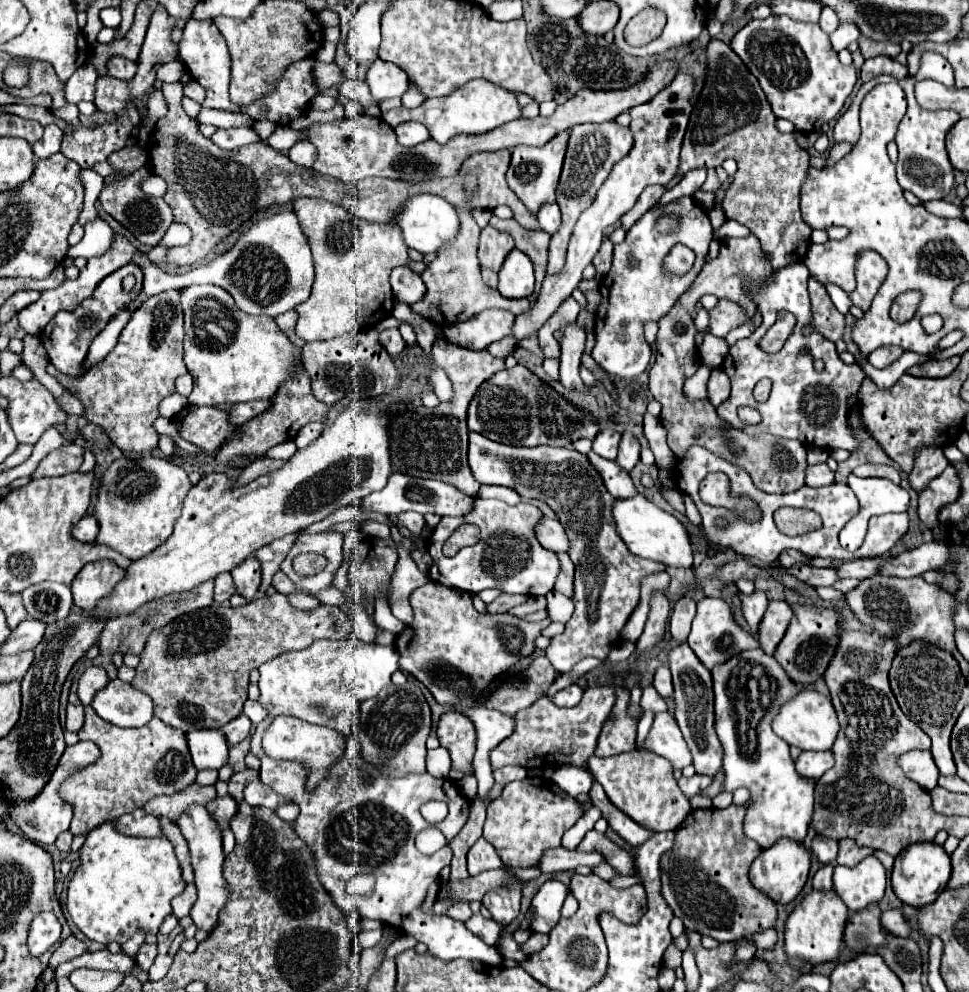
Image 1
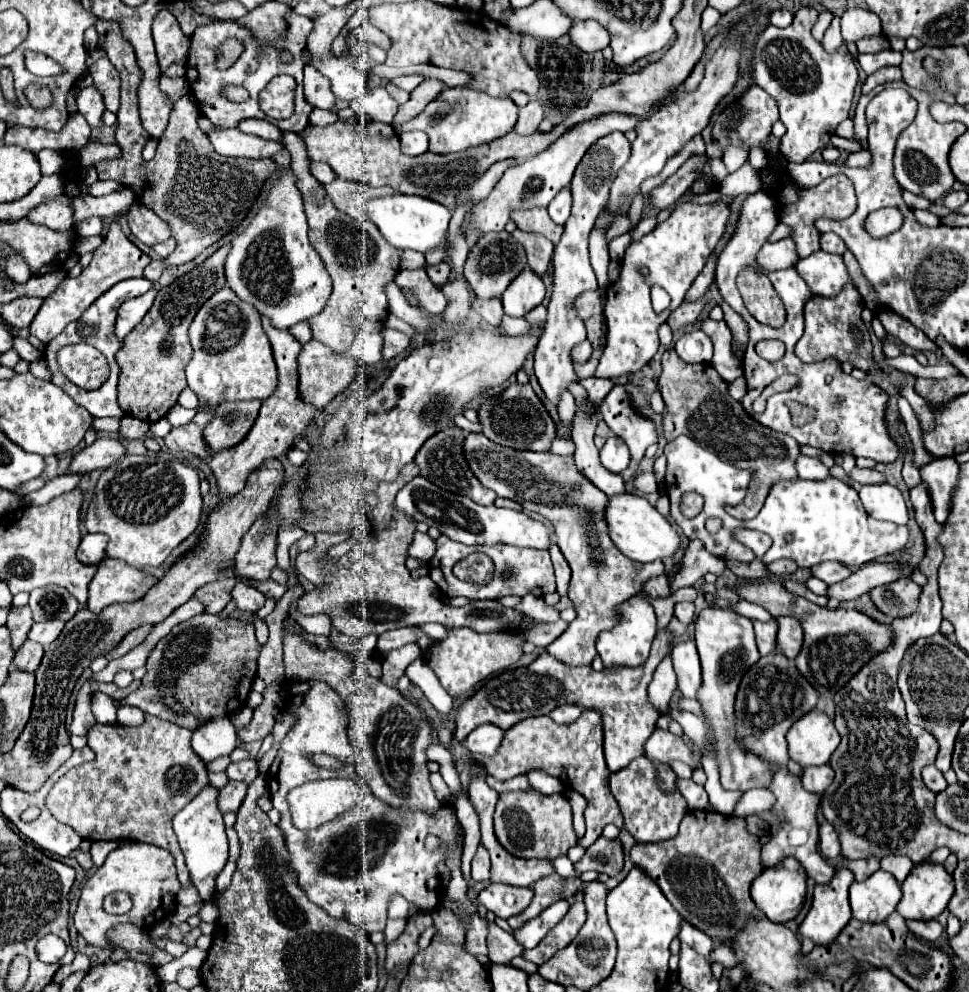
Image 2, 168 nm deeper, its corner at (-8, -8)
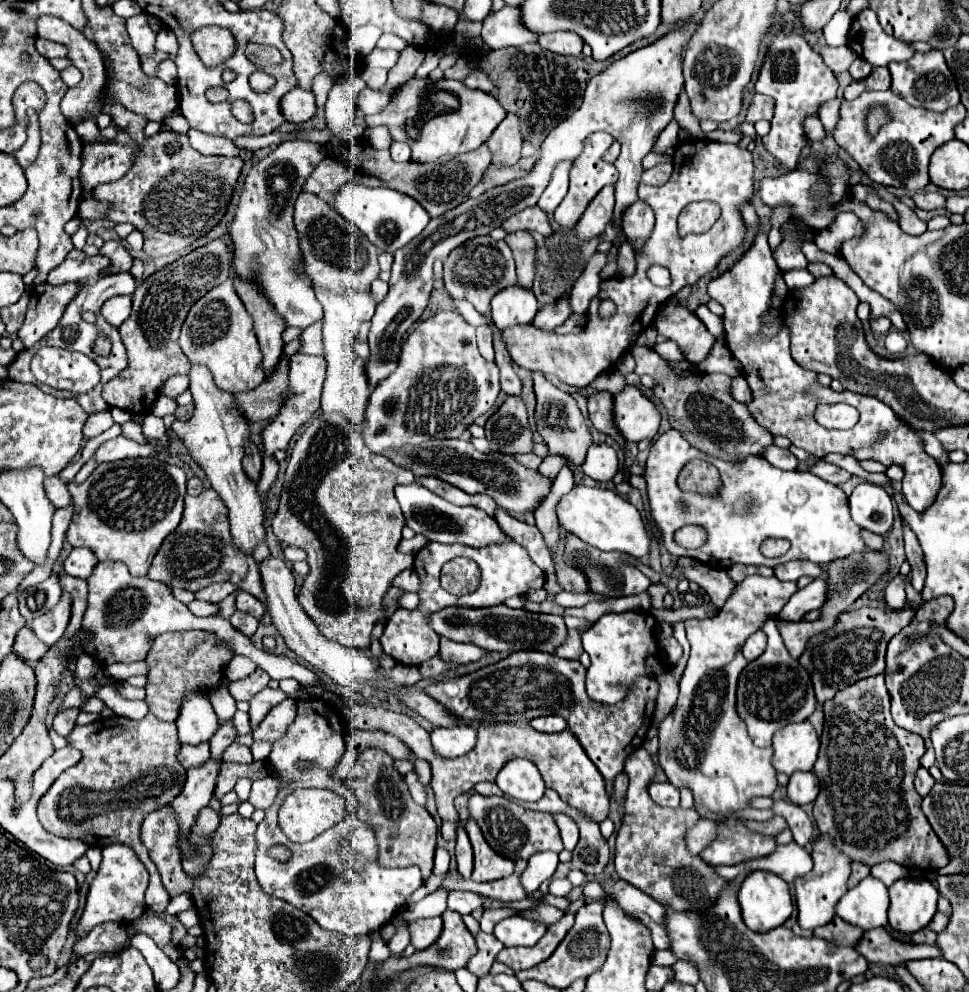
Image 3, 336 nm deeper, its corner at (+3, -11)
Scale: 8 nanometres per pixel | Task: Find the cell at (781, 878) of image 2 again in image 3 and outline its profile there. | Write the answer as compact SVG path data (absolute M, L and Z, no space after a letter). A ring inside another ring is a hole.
M752 872L738 892L744 924L754 932L768 932L782 926L792 914L788 884L770 872Z

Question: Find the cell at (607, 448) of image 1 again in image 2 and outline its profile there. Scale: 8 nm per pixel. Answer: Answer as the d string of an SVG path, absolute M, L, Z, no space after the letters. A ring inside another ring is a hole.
M609 437L601 449L601 463L611 473L621 473L629 465L629 447L619 437Z

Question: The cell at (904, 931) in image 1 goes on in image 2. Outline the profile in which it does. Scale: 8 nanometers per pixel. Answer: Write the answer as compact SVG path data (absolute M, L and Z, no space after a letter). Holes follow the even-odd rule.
M907 921L907 927L911 933L915 933L917 937L933 943L941 937L943 927L937 921Z

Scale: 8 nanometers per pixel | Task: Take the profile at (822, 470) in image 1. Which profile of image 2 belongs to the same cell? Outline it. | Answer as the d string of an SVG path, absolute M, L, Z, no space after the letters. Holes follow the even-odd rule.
M799 455L797 459L797 473L801 479L807 479L807 481L823 481L831 477L829 469L819 459L805 457L805 455Z

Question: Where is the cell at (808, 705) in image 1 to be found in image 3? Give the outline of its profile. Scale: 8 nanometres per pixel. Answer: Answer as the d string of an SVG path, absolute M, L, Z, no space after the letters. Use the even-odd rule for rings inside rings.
M808 720L788 724L774 734L772 764L778 772L784 772L788 776L796 770L812 770L818 748L818 734Z

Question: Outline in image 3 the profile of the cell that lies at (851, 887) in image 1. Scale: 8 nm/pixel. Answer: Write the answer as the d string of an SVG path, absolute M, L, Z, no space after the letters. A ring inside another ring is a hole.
M874 876L864 878L856 888L848 890L836 904L836 914L862 930L886 928L888 924L888 888Z

